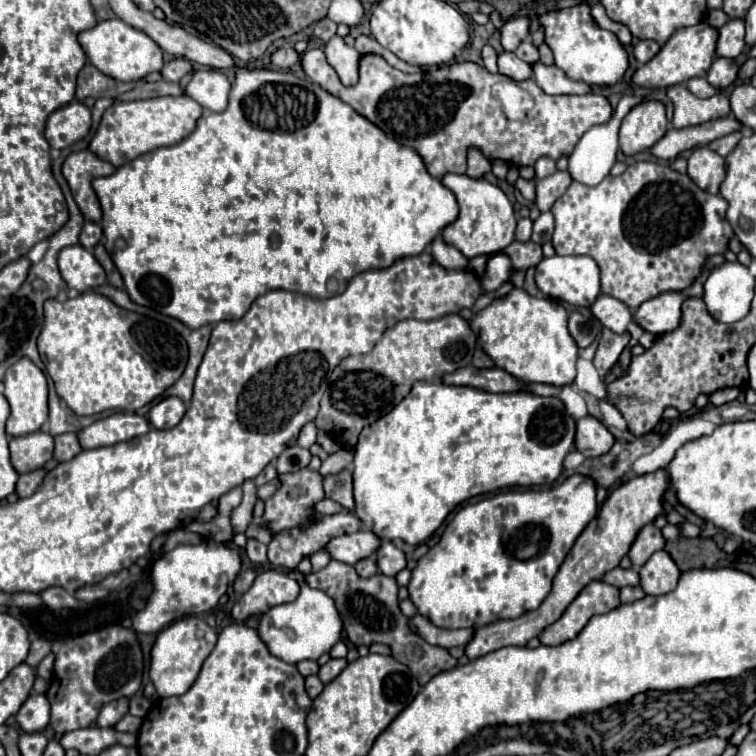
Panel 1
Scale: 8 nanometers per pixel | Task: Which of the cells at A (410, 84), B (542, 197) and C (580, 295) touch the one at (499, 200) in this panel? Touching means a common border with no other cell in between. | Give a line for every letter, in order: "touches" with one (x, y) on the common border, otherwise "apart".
A: touches (447, 174)
B: apart
C: apart

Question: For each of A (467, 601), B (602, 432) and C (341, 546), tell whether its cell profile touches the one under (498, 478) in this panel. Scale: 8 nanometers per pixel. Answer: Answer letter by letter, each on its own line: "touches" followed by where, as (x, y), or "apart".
A: touches (514, 488)
B: touches (575, 434)
C: touches (372, 532)

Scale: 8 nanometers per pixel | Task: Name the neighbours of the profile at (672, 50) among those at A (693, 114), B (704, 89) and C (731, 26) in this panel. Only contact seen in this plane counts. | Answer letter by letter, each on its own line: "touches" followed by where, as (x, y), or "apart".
A: touches (676, 84)
B: touches (696, 76)
C: touches (716, 41)

